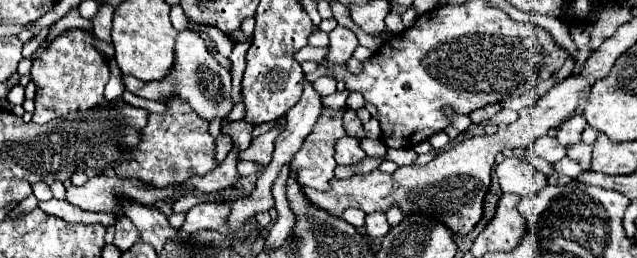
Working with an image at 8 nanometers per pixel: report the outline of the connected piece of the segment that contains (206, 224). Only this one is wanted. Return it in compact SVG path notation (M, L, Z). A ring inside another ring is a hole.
M202 203L186 213L186 221L180 231L184 235L192 235L196 231L218 231L228 235L228 215L228 203Z

